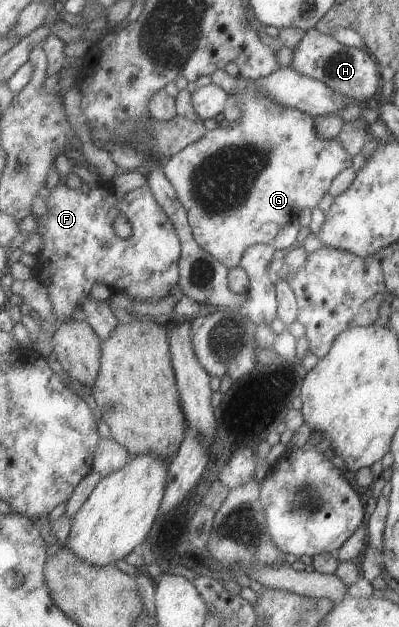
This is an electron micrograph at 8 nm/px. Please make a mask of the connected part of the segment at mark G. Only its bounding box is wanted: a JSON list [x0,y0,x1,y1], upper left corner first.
[162,75,352,270]

